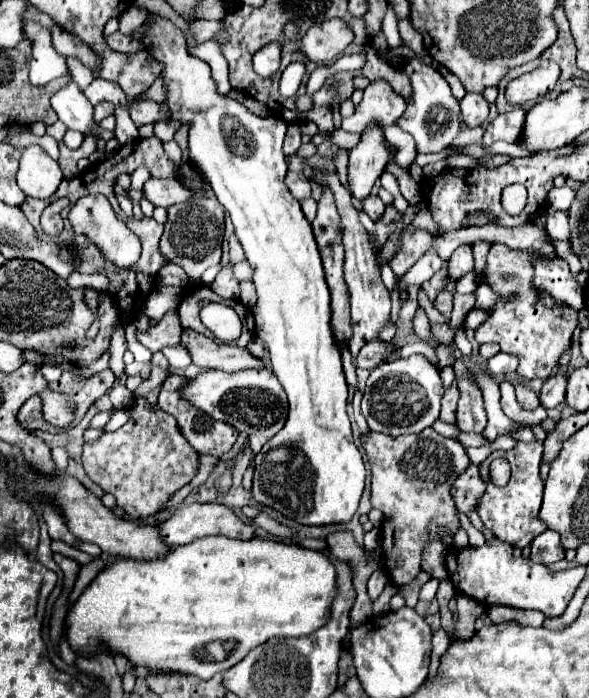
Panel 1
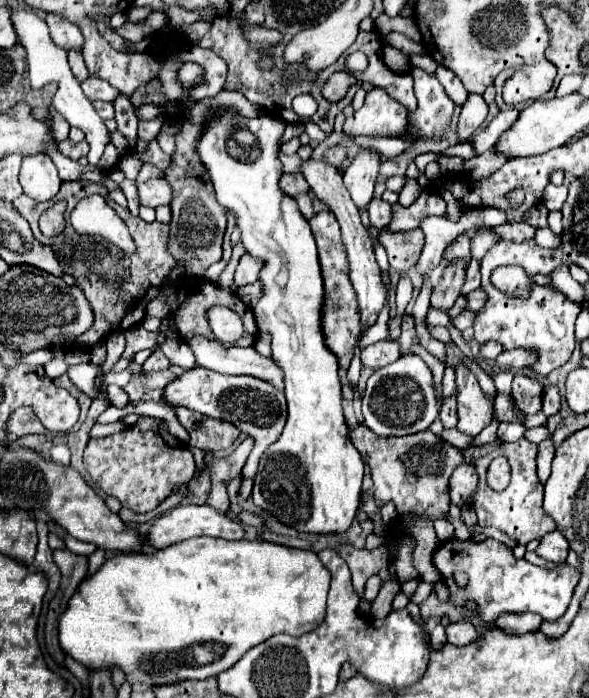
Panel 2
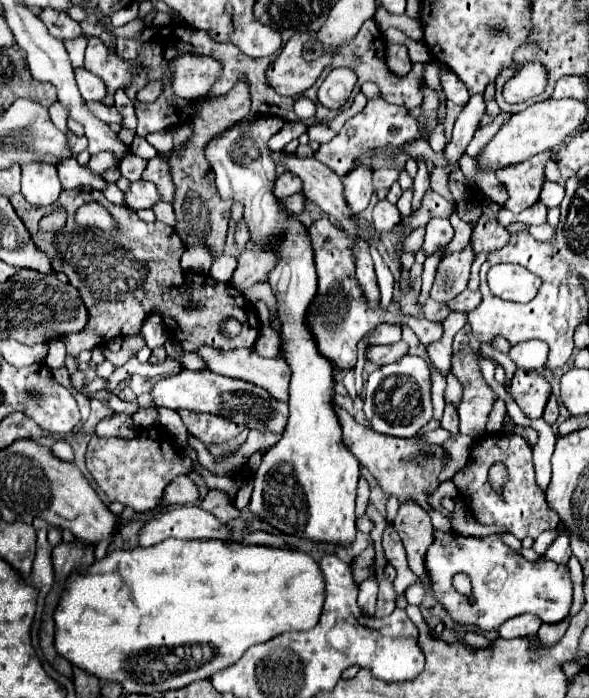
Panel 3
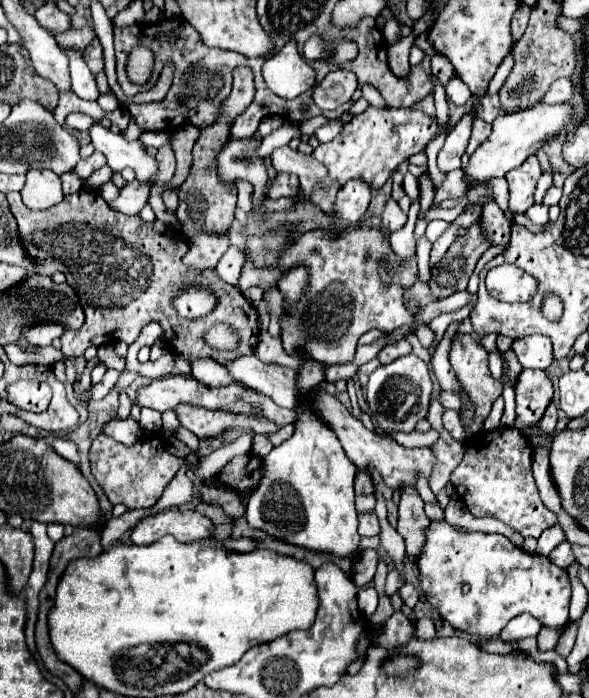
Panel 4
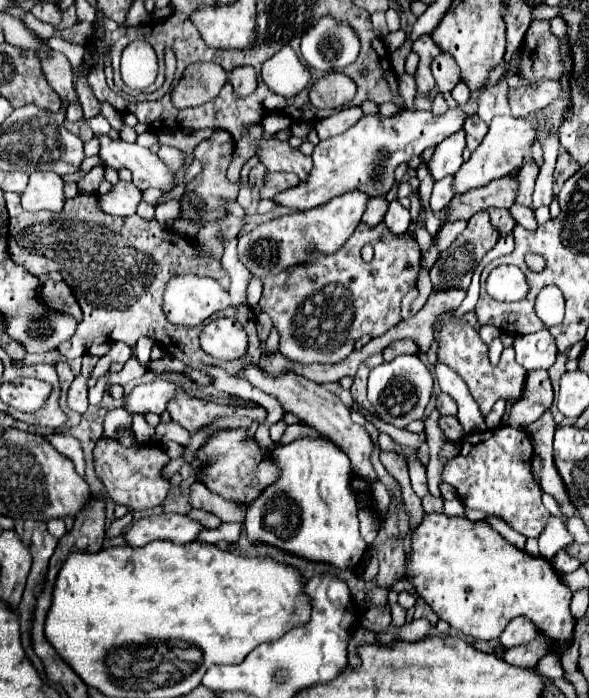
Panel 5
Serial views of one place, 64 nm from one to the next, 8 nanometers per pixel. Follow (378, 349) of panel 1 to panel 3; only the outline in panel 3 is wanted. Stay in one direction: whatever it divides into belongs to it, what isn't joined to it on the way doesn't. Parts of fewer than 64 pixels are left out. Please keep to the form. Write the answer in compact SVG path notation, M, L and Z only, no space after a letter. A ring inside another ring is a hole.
M398 342L398 344L390 344L390 346L370 346L366 358L370 362L374 362L376 366L384 366L384 364L392 364L396 360L400 360L404 354L408 352L408 344L406 342Z

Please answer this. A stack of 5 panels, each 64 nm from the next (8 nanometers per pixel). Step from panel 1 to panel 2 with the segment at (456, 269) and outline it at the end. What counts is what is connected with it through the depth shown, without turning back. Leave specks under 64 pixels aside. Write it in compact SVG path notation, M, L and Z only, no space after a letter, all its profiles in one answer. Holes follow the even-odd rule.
M460 234L460 238L456 240L456 244L452 244L452 246L446 248L444 258L448 258L450 262L464 262L464 266L468 268L468 266L470 266L470 260L472 260L472 256L470 256L470 240L468 240L468 236Z

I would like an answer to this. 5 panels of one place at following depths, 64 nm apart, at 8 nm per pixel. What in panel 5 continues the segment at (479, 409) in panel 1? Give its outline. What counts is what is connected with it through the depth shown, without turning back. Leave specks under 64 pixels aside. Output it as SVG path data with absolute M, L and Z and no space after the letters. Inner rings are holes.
M444 314L444 318L440 318L440 324L442 324L442 332L438 334L438 340L440 340L438 360L440 362L444 360L466 382L472 398L480 406L482 416L488 416L488 412L492 410L492 406L498 398L512 398L512 400L520 398L526 370L516 362L512 348L504 348L500 364L492 366L488 362L488 346L480 340L478 332L472 326L460 324L460 322L450 322L448 314Z

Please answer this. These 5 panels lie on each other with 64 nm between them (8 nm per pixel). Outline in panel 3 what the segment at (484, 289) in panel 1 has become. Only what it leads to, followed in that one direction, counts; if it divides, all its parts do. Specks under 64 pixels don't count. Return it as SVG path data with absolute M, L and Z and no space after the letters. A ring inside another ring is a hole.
M464 290L456 300L452 300L452 302L448 302L448 308L450 310L454 310L454 312L470 312L470 310L474 310L478 304L480 304L480 300L482 300L482 294L476 290L476 292L472 292L472 290Z

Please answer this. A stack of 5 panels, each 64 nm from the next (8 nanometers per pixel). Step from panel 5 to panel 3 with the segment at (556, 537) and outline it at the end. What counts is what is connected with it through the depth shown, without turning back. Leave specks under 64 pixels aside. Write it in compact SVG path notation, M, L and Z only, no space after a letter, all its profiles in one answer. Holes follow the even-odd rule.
M550 530L550 532L542 532L536 540L534 540L534 546L532 546L532 550L534 552L538 552L538 554L544 554L546 552L546 548L548 548L548 544L554 540L554 536L558 534L558 530Z

